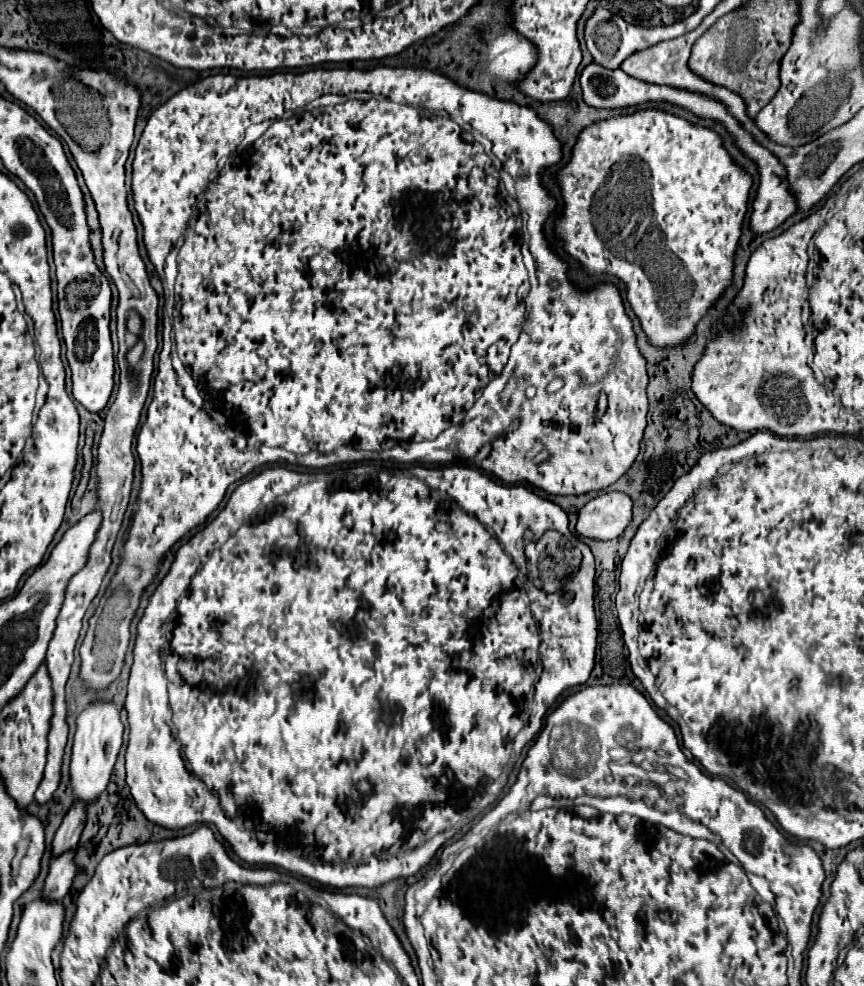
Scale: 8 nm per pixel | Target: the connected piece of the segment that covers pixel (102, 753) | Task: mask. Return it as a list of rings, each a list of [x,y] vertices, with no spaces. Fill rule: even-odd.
[[[94,702],[86,706],[86,710],[78,716],[78,730],[72,746],[72,762],[70,762],[70,786],[76,800],[86,802],[90,806],[98,796],[106,790],[118,750],[122,746],[122,722],[114,702]]]

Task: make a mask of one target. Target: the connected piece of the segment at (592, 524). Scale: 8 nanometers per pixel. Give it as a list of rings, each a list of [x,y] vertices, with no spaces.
[[[606,492],[578,512],[576,532],[582,538],[618,538],[632,520],[632,500],[622,492]]]

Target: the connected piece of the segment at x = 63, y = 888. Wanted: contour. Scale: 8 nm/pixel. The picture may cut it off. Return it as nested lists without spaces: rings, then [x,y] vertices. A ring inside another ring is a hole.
[[[68,852],[66,856],[58,856],[58,860],[50,862],[50,870],[42,890],[42,896],[46,900],[62,900],[68,894],[72,886],[72,878],[76,874],[72,858],[74,858],[74,852]]]

